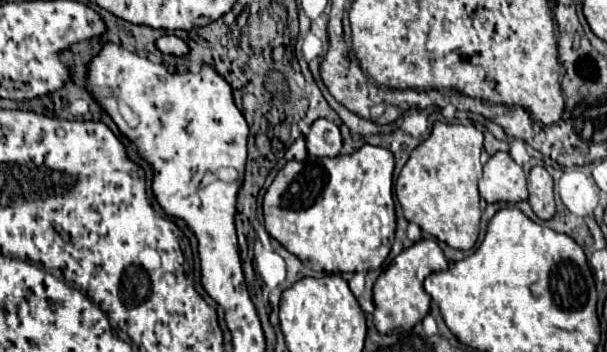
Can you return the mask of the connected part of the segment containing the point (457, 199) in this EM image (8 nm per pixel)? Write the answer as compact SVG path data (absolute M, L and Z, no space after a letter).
M436 121L430 137L410 153L410 159L402 167L396 181L396 197L404 209L404 217L410 223L416 223L422 231L434 235L438 241L444 241L446 245L462 251L472 249L480 233L482 208L478 184L483 175L483 164L480 161L483 140L483 133L474 125L448 125Z

